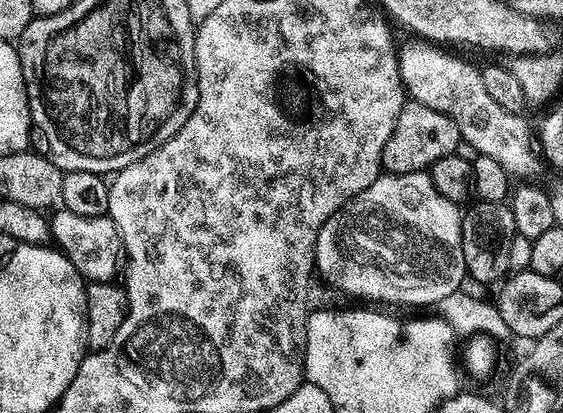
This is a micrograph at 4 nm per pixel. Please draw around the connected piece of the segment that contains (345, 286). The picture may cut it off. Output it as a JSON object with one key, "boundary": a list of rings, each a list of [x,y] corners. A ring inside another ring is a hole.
{"boundary":[[[431,173],[381,174],[370,187],[355,194],[322,224],[316,237],[314,270],[330,285],[352,298],[369,298],[369,303],[398,302],[402,306],[436,306],[460,285],[468,274],[462,256],[462,210],[434,188]]]}

